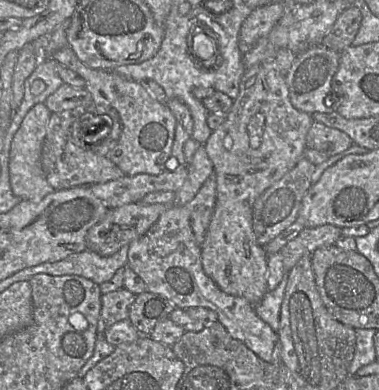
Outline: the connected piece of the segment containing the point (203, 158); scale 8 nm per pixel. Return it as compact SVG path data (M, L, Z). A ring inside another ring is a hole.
M199 145L192 159L187 163L188 175L176 192L176 204L185 205L192 200L205 180L213 173L213 164L203 145Z

